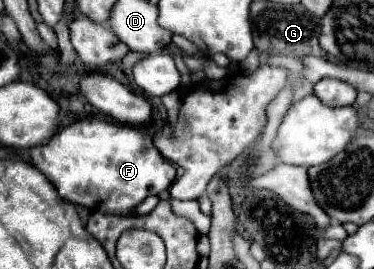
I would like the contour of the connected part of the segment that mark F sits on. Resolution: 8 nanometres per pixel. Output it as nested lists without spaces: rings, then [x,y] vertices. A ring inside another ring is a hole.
[[[80,120],[62,128],[56,138],[28,150],[30,162],[44,172],[58,194],[90,211],[128,216],[146,196],[160,194],[176,178],[176,166],[162,158],[146,128],[106,120]]]

